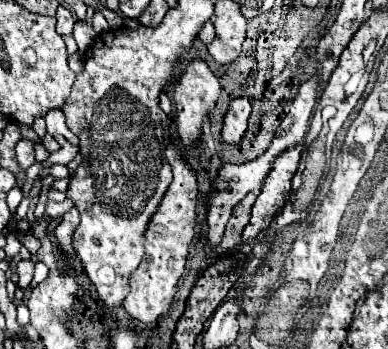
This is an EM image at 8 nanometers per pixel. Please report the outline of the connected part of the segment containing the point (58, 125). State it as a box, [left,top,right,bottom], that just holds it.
[45,109,77,145]

